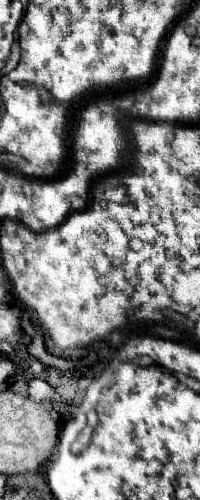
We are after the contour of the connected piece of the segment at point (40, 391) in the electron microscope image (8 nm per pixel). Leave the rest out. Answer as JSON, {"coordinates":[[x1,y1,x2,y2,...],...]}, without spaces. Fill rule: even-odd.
{"coordinates":[[37,377,29,383,28,394,33,400,47,400,51,404,60,404,60,395,52,389,43,377]]}

